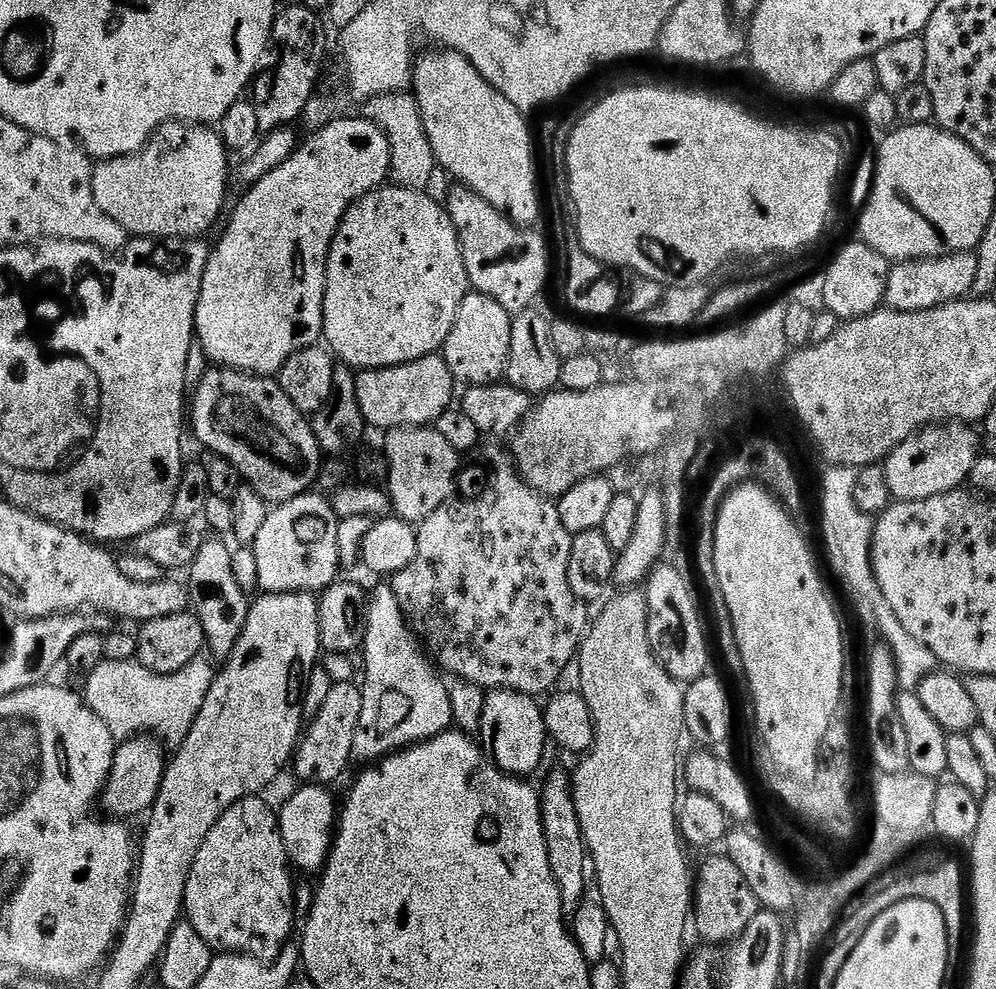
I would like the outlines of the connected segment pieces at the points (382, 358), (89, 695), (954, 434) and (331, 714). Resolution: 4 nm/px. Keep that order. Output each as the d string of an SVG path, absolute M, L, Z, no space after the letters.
M392 182L357 198L348 208L348 213L340 220L340 225L332 239L332 245L328 248L323 339L326 341L327 347L334 353L335 359L353 370L393 368L409 364L423 356L439 353L443 349L446 338L454 326L454 318L462 306L462 298L466 298L469 291L466 262L462 258L458 230L450 218L447 207L443 203L435 201L434 198L430 198L424 190L403 188Z
M201 658L190 662L182 670L169 676L146 670L136 660L114 662L103 660L92 672L87 673L88 685L82 695L112 731L113 737L131 738L141 734L155 734L165 741L179 742L188 737L198 710L210 690L214 679L214 668Z
M945 422L903 440L882 464L893 501L925 500L957 491L971 477L978 455L976 436L968 428L964 422Z
M355 683L332 685L330 694L326 694L326 702L322 702L318 714L311 717L306 728L306 735L301 739L294 753L294 768L296 764L296 776L300 779L299 783L301 785L332 786L332 783L347 770L348 764L353 763L352 746L354 744L354 734L358 730L358 718L362 718L363 697L363 691Z

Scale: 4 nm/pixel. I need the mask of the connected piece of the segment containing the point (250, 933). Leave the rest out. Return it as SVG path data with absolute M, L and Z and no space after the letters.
M248 796L245 800L239 800L234 806L230 806L230 810L226 810L226 814L222 814L222 818L218 818L214 830L210 830L210 834L206 834L206 842L202 842L202 846L198 850L198 858L194 858L194 866L190 870L190 878L186 882L186 894L184 895L184 912L187 923L192 924L194 930L198 930L198 934L202 934L202 938L206 938L206 942L213 950L219 950L224 954L252 956L256 960L265 962L277 960L285 944L289 943L291 936L288 935L291 934L292 923L296 920L296 908L292 905L291 871L293 872L293 869L290 867L286 846L282 842L277 809L271 808L260 796Z

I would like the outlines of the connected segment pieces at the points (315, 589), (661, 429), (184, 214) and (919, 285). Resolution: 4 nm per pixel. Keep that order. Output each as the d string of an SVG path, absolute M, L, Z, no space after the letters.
M309 490L302 496L290 498L269 511L262 531L251 545L254 558L258 558L258 589L272 592L273 597L284 592L323 593L337 583L341 575L339 524L341 519L332 508L327 495Z
M605 382L589 392L569 392L556 390L545 395L544 400L521 420L515 432L511 433L510 455L517 472L523 476L535 492L549 498L565 496L578 481L585 476L607 473L627 456L646 456L655 453L656 439L667 437L677 426L677 422L656 408L656 396L652 396L645 383L611 384Z
M172 126L163 135L151 146L130 156L115 156L112 160L97 163L92 173L94 202L136 238L203 237L204 231L219 218L224 195L228 192L229 149L219 131L208 126Z
M975 251L952 252L948 256L932 256L929 260L901 260L888 269L884 304L893 312L921 312L963 300L972 292L978 274Z

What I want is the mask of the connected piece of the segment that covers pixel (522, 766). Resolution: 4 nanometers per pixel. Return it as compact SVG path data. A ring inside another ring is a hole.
M509 688L492 690L486 695L486 710L482 714L478 736L483 747L490 753L492 763L509 776L531 777L531 772L544 760L544 747L549 747L544 709L536 703L525 692L511 692Z

